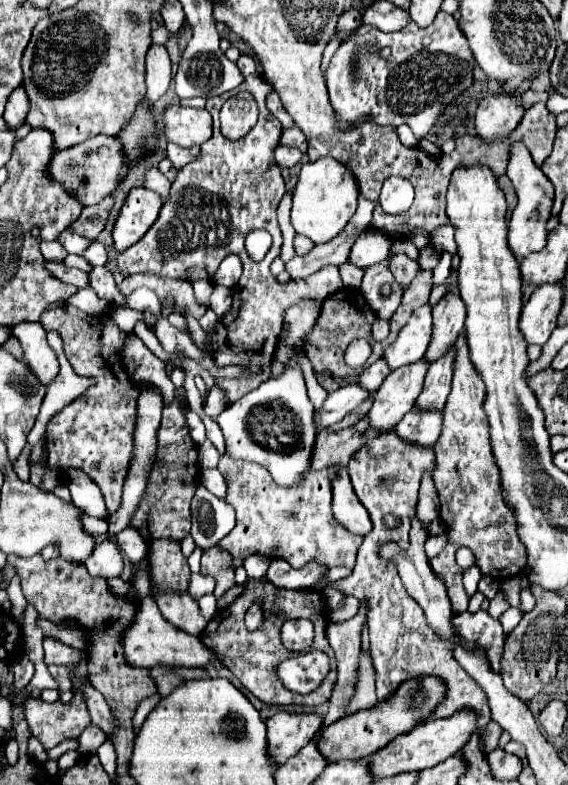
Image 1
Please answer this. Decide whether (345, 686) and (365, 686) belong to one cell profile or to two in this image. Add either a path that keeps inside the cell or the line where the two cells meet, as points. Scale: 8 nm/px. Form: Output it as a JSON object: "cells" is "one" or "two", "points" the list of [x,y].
{"cells":"two","points":[[346,715],[345,712],[347,709],[347,704],[351,701],[352,695],[355,693],[355,682],[358,676],[358,663],[361,649]]}

